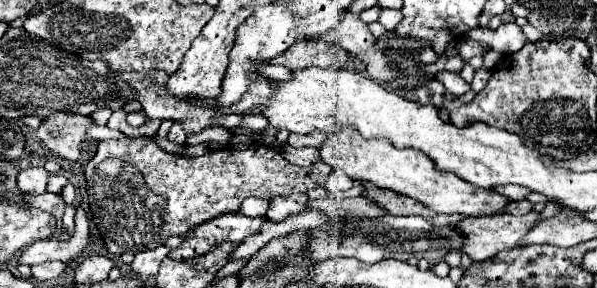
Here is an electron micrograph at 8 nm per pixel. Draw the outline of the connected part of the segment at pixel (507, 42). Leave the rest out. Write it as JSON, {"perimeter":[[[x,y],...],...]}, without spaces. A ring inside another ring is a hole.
{"perimeter":[[[512,22],[501,24],[494,31],[488,28],[475,27],[475,29],[467,31],[465,37],[475,39],[475,41],[483,41],[502,55],[517,53],[517,49],[527,43],[527,37],[521,31],[521,27],[517,27]]]}

